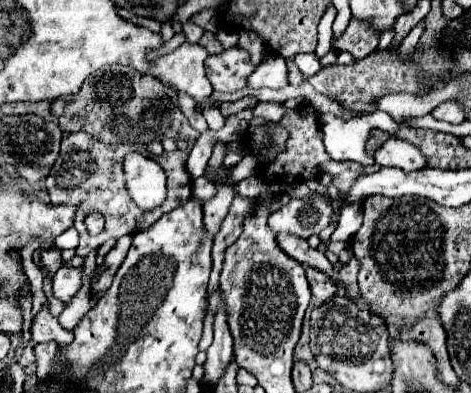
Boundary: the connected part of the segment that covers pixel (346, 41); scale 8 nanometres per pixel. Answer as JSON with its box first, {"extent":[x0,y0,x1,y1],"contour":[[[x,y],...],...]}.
{"extent":[334,18,378,60],"contour":[[[352,18],[342,38],[334,40],[334,46],[340,52],[350,52],[358,60],[368,56],[378,46],[378,38],[368,38],[368,30],[364,30],[364,26],[360,26],[360,22],[354,22]]]}

